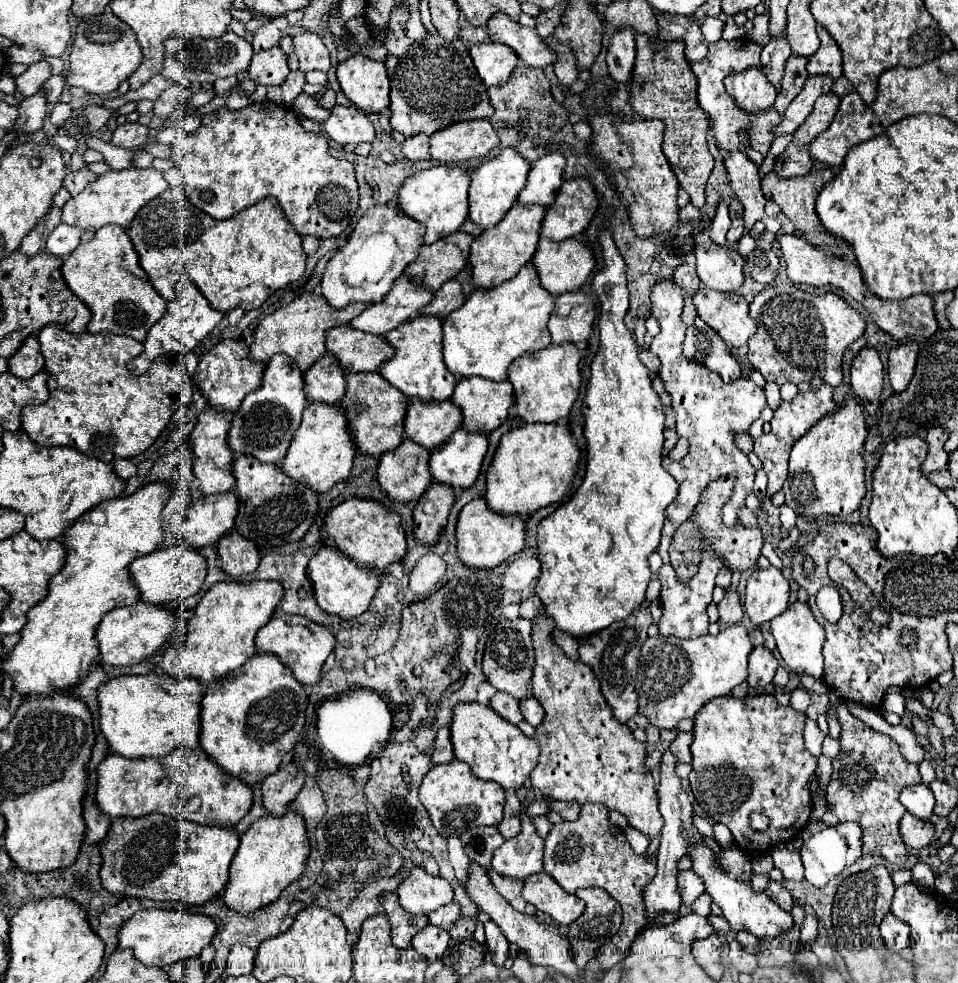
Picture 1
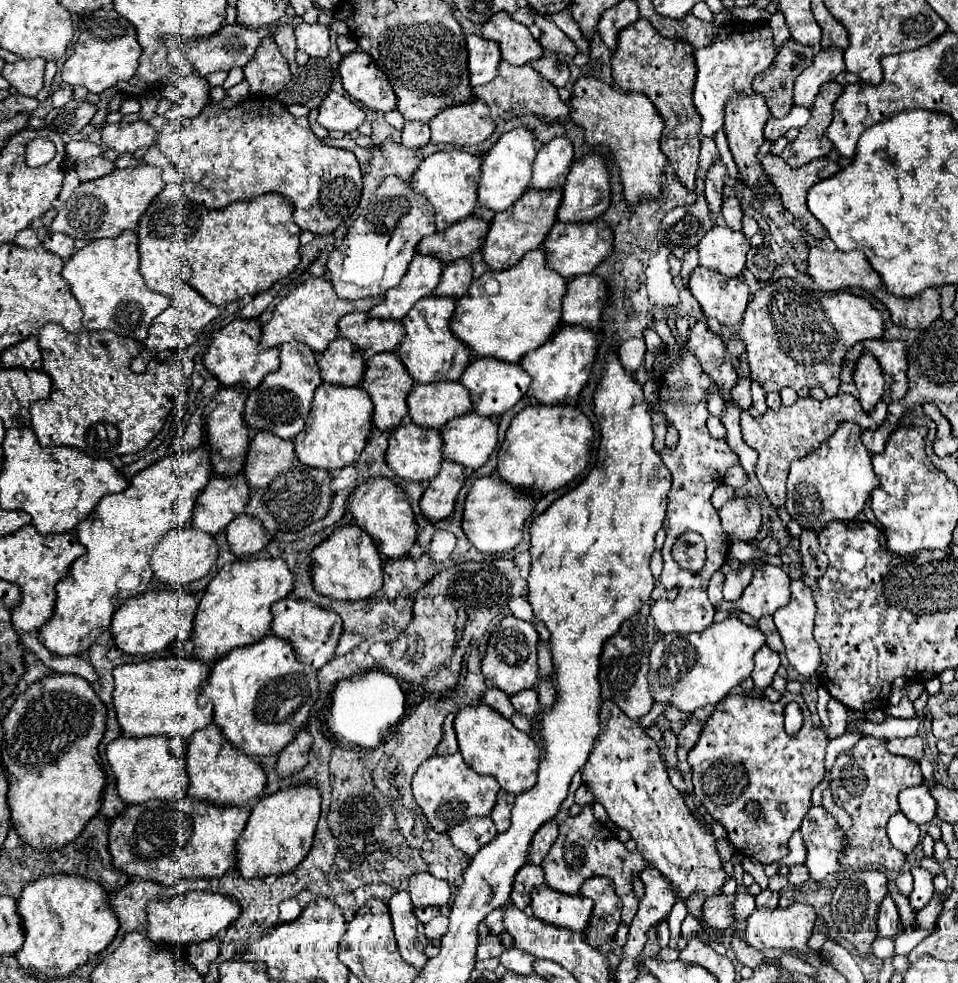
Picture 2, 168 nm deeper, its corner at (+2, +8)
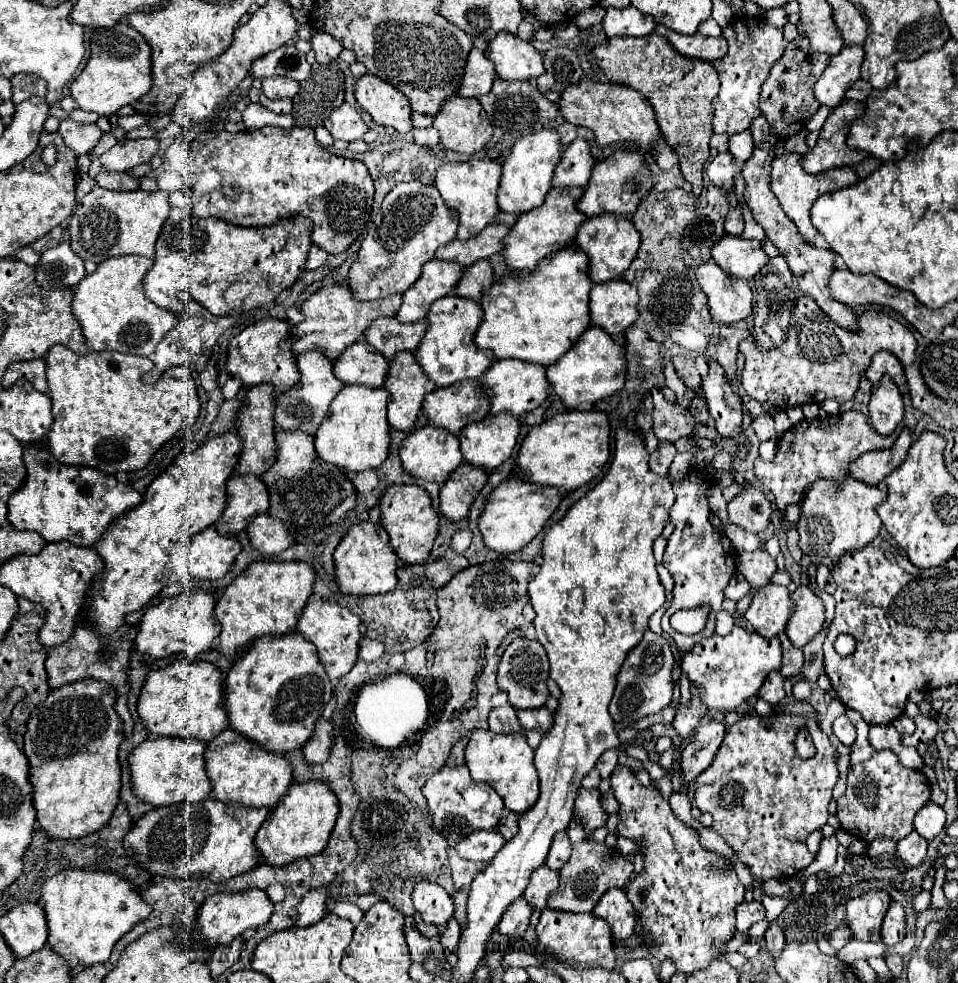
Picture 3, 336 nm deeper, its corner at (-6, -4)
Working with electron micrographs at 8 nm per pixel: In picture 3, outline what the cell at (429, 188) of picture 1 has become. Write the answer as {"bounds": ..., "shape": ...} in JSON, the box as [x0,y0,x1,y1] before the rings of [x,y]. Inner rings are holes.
{"bounds":[435,158,501,242],"shape":[[[489,158],[469,160],[463,164],[443,164],[437,170],[435,186],[441,192],[445,204],[459,214],[457,240],[465,242],[471,238],[471,234],[477,236],[499,214],[499,204],[497,204],[499,176],[501,176],[501,162]]]}

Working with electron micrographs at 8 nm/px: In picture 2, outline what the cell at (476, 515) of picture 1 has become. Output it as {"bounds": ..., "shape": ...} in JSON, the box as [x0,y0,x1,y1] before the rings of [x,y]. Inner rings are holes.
{"bounds":[461,478,535,554],"shape":[[[479,478],[473,482],[467,498],[465,498],[465,510],[463,510],[463,522],[461,528],[469,542],[485,554],[503,554],[513,550],[523,536],[525,520],[531,516],[535,508],[535,500],[531,492],[513,488],[499,478]]]}

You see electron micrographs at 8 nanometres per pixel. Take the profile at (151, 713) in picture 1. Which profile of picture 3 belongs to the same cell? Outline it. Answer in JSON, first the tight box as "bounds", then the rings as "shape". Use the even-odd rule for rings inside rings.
{"bounds":[137,662,229,742],"shape":[[[175,662],[163,670],[149,672],[139,696],[137,710],[149,730],[149,736],[191,736],[209,742],[229,726],[227,710],[223,704],[223,674],[211,662]]]}

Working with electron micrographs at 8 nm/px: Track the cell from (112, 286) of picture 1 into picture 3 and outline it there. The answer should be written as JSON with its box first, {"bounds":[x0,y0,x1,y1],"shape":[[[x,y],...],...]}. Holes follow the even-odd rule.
{"bounds":[73,256,177,356],"shape":[[[117,256],[111,260],[105,260],[97,266],[93,274],[87,274],[81,284],[75,288],[73,298],[73,314],[77,322],[81,324],[81,334],[85,336],[87,348],[95,352],[103,350],[117,350],[125,354],[137,354],[137,356],[151,356],[157,348],[157,344],[163,340],[163,336],[177,324],[177,316],[173,312],[167,312],[159,306],[155,306],[145,294],[143,294],[143,278],[151,270],[153,260],[143,256]]]}

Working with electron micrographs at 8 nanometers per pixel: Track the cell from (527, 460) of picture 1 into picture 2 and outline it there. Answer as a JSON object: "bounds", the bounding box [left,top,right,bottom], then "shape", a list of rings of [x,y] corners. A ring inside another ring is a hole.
{"bounds":[497,406,593,492],"shape":[[[529,406],[521,410],[507,428],[499,448],[497,474],[513,488],[537,492],[559,490],[569,484],[589,462],[589,442],[593,428],[587,416],[573,406]]]}

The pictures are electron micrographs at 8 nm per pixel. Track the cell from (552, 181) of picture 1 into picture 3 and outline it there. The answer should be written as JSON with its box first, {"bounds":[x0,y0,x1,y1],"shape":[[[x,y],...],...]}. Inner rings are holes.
{"bounds":[553,138,595,188],"shape":[[[585,138],[573,140],[563,152],[561,162],[555,168],[553,186],[571,188],[571,186],[587,186],[591,178],[595,158],[591,156],[591,146]]]}

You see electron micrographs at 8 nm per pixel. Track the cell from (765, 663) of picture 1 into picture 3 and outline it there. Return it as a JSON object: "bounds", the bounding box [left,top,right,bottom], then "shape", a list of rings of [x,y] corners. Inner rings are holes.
{"bounds":[759,672,785,706],"shape":[[[773,672],[773,676],[769,676],[769,680],[765,680],[765,684],[761,686],[759,698],[763,698],[765,702],[769,702],[769,704],[773,704],[773,706],[779,704],[779,702],[785,698],[783,682],[785,682],[785,678],[783,678],[779,672]]]}

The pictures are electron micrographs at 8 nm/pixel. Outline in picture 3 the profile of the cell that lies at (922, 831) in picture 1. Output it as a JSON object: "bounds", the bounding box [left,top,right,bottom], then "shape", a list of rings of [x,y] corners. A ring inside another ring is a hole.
{"bounds":[897,832,927,866],"shape":[[[911,832],[909,836],[897,842],[897,856],[907,866],[921,866],[925,862],[925,854],[927,854],[927,840],[917,832]]]}

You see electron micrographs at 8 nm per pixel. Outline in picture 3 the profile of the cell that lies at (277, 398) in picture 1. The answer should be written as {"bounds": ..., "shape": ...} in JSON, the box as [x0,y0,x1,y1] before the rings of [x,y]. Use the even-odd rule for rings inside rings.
{"bounds":[275,350,345,434],"shape":[[[319,350],[299,354],[297,364],[299,364],[299,372],[301,372],[301,380],[297,384],[299,388],[293,390],[297,394],[297,402],[291,404],[289,392],[279,394],[277,396],[277,408],[275,408],[275,424],[277,424],[277,428],[283,428],[283,430],[301,430],[307,434],[315,434],[317,428],[321,426],[323,418],[329,412],[329,404],[341,392],[341,388],[345,384],[335,376],[333,362]]]}

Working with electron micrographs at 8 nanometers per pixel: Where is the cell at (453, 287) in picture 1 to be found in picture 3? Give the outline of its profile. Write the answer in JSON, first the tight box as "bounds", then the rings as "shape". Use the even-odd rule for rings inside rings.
{"bounds":[455,260,495,300],"shape":[[[479,260],[477,264],[471,264],[465,268],[463,278],[459,280],[455,292],[461,294],[461,298],[481,300],[485,290],[491,288],[493,280],[495,280],[495,274],[489,260]]]}

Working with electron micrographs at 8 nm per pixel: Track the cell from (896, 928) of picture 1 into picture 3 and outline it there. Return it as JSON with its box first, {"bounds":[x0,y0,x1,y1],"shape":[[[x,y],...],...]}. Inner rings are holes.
{"bounds":[881,902,905,946],"shape":[[[891,902],[883,926],[881,926],[881,940],[887,946],[893,946],[905,938],[905,912],[899,902]]]}

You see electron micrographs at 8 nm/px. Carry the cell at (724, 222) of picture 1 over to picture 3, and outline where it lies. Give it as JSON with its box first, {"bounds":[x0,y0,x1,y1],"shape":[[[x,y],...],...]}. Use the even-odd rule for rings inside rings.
{"bounds":[707,152,739,190],"shape":[[[719,152],[715,156],[715,160],[711,160],[711,164],[707,166],[707,176],[713,184],[721,184],[721,188],[731,190],[733,188],[733,178],[739,172],[735,166],[731,166],[733,156],[731,152]]]}

